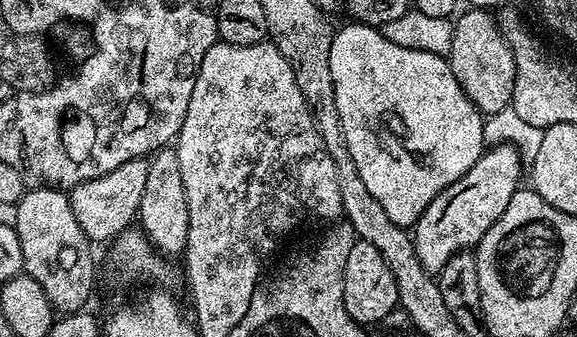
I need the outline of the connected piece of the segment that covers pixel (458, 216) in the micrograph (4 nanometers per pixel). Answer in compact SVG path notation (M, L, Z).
M508 144L490 146L483 156L457 179L425 211L413 226L413 240L417 259L421 261L427 272L435 275L445 268L453 255L471 251L478 246L479 241L501 219L501 211L509 207L509 199L521 188L519 176L525 173L525 162L519 155L519 150Z

